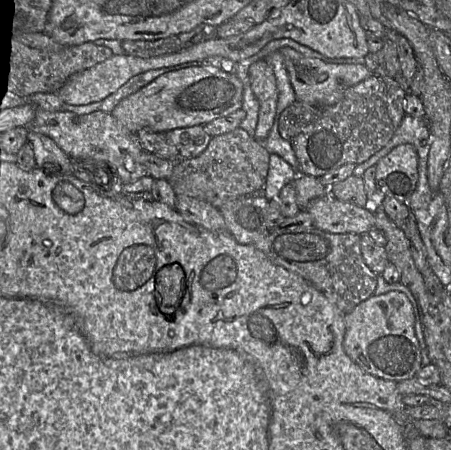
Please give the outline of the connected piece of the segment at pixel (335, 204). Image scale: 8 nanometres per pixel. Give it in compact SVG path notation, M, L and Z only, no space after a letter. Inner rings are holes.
M330 193L313 199L302 210L311 214L316 228L328 233L364 235L375 227L370 208L341 201Z

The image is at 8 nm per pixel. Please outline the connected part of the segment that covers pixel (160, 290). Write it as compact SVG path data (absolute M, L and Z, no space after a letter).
M179 264L167 265L156 277L155 297L159 310L171 315L177 309L185 287L185 273Z

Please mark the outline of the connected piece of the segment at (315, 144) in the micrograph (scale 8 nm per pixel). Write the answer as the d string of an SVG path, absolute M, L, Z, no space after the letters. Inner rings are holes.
M371 75L349 88L343 98L332 106L313 106L295 100L281 112L278 130L295 152L298 175L320 178L344 164L360 164L370 158L390 141L401 124L405 116L404 103L407 93L408 91L393 79Z

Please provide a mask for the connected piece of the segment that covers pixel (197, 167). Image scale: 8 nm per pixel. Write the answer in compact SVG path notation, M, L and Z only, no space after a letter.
M235 130L211 137L202 154L191 159L179 159L168 180L176 195L187 195L219 209L224 202L242 195L262 193L269 167L270 153L262 142L246 130Z

